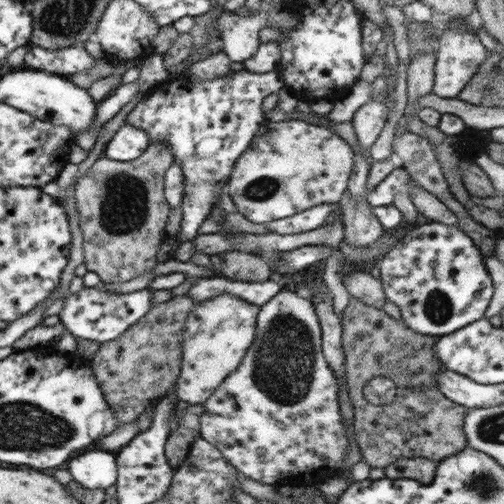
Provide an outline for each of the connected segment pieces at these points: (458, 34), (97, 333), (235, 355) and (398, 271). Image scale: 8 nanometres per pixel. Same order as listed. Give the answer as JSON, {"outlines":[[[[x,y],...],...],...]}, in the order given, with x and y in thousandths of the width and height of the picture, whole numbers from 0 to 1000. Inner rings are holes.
{"outlines":[[[[891,36],[895,50],[869,75],[865,131],[861,131],[859,185],[873,194],[907,194],[933,157],[948,143],[952,127],[972,109],[948,67],[937,60],[931,36]]],[[[204,562],[179,571],[159,571],[155,579],[129,585],[131,603],[119,621],[117,635],[153,671],[202,681],[242,669],[258,647],[266,647],[282,631],[290,631],[308,607],[302,603],[304,577],[282,573],[258,581],[228,581],[208,575]]],[[[437,583],[419,595],[391,599],[391,611],[379,621],[367,641],[367,677],[361,679],[359,748],[353,750],[349,782],[355,794],[377,804],[401,804],[421,788],[421,778],[433,770],[476,722],[488,694],[500,687],[508,671],[508,631],[516,607],[494,603],[460,583]]],[[[837,438],[758,510],[752,556],[766,595],[784,603],[817,655],[875,669],[960,631],[980,569],[960,506],[919,458]]]]}

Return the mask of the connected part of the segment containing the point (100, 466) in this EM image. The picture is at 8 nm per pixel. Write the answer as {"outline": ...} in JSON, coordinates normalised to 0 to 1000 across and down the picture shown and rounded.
{"outline":[[[187,893],[171,901],[143,909],[135,933],[143,948],[163,960],[167,968],[218,968],[222,960],[232,960],[232,921],[224,897],[206,893]]]}

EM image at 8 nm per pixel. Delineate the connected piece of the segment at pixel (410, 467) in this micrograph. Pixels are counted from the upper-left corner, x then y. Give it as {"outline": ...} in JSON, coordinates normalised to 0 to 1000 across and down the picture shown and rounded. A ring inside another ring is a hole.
{"outline":[[[841,907],[794,909],[782,921],[764,927],[764,944],[782,952],[810,948],[851,958],[865,940],[865,921],[867,917]]]}

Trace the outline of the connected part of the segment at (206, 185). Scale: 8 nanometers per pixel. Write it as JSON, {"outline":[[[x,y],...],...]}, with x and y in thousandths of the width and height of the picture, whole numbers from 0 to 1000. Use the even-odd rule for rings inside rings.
{"outline":[[[480,139],[452,149],[438,149],[397,163],[381,163],[363,145],[335,145],[329,161],[302,175],[292,188],[250,230],[248,246],[262,246],[294,262],[298,282],[321,282],[337,290],[347,319],[363,339],[365,383],[361,393],[361,446],[353,462],[357,484],[393,468],[393,454],[417,429],[425,409],[433,407],[438,387],[450,381],[464,325],[490,298],[504,268],[528,240],[520,220],[524,194],[554,183],[565,171],[558,147],[548,139],[524,147]]]}

